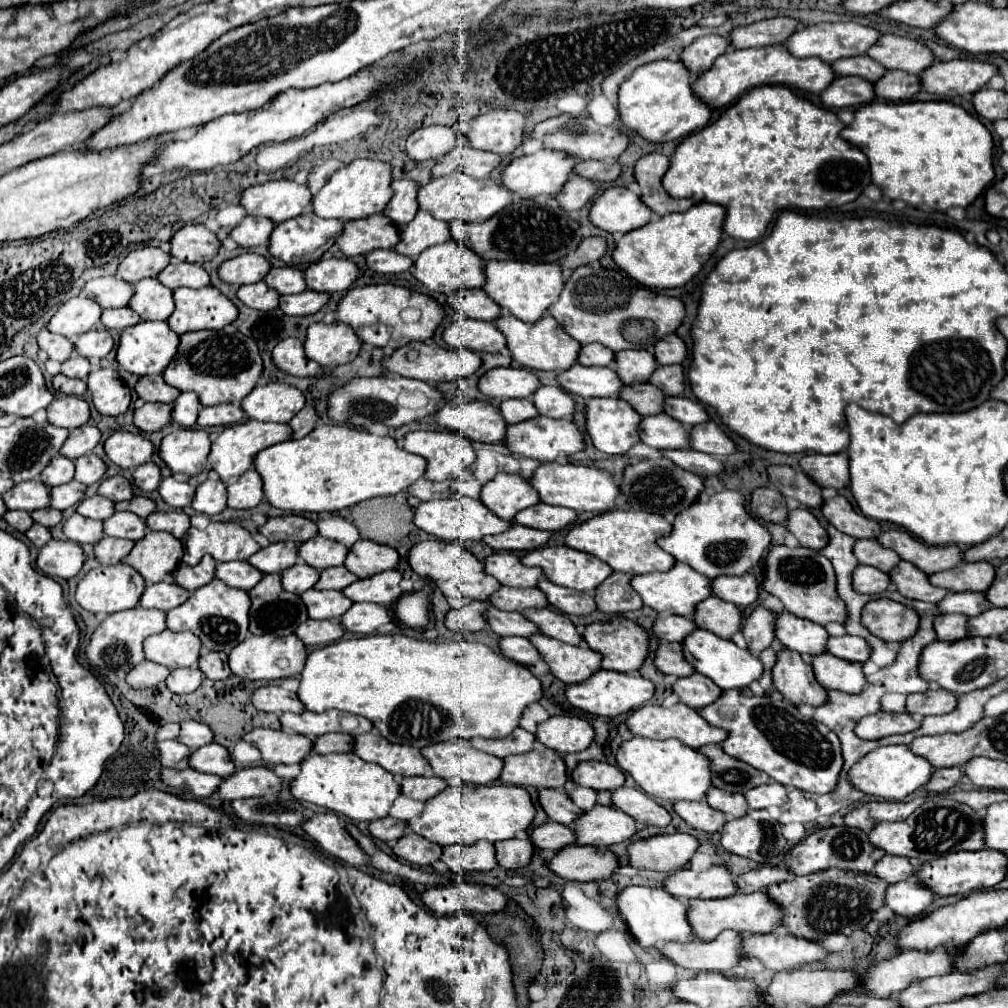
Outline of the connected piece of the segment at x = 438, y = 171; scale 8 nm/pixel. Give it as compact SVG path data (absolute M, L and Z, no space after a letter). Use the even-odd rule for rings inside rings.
M457 145L433 167L433 177L445 177L449 173L465 173L473 179L487 179L491 171L501 163L495 153L479 151L469 145Z

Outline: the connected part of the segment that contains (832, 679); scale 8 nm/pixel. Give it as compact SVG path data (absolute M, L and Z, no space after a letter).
M831 653L815 655L811 661L811 667L817 681L825 689L837 689L843 693L859 693L863 685L867 683L861 671L861 665L839 661L839 657L831 657Z

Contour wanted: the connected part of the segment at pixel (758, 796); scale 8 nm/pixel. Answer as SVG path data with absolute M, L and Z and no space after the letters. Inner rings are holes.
M767 783L753 787L745 793L749 809L767 809L771 805L787 803L787 789L779 783Z

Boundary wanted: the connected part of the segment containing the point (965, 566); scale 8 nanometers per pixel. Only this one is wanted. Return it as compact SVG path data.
M987 561L959 563L953 569L929 575L929 583L949 591L987 591L995 579L995 567Z

